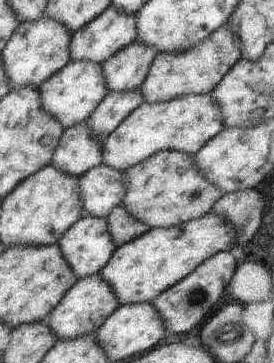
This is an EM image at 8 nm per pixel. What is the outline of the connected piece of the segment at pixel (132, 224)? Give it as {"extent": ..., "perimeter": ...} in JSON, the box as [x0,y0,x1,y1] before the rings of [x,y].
{"extent":[106,204,151,246],"perimeter":[[[122,204],[116,206],[106,218],[108,220],[108,231],[116,246],[125,245],[151,230],[147,223],[141,222],[131,213],[128,213]]]}

